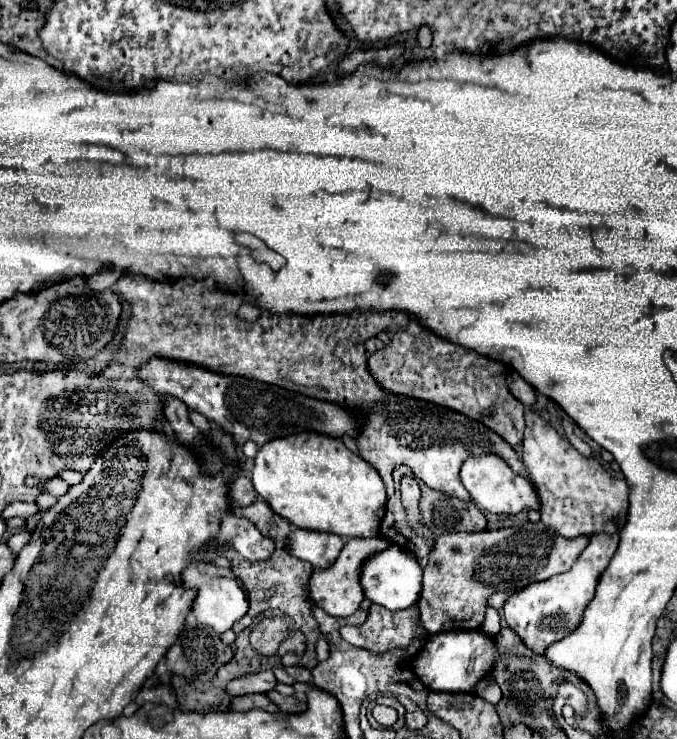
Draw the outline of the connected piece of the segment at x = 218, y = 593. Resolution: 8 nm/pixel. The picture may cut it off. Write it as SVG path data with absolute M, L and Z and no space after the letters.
M192 562L182 572L182 584L184 588L196 590L196 598L192 602L192 614L200 624L214 628L218 634L232 628L236 620L240 620L248 612L248 594L244 584L234 578L232 574L222 576L222 568L208 564L208 562Z

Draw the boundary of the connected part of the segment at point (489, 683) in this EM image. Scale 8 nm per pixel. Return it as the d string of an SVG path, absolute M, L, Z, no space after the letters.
M491 676L486 677L478 683L472 690L472 693L484 698L493 705L496 705L503 696L501 689Z

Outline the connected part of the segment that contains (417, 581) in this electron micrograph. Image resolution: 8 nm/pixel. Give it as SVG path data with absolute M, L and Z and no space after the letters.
M390 546L388 550L380 552L376 558L370 558L364 562L362 568L362 586L366 592L366 598L374 604L380 604L392 612L406 610L414 604L418 604L420 592L422 592L422 568L418 564L418 558L400 546Z

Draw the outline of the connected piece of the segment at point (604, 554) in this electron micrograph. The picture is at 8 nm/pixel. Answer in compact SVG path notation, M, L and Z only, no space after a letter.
M618 532L592 536L586 550L578 556L578 562L574 562L568 572L556 574L544 582L536 582L508 596L508 600L502 606L504 618L508 626L522 638L526 648L530 648L534 654L542 654L554 642L566 638L570 632L574 632L580 626L582 614L590 604L590 600L594 598L600 574L608 568L618 548L618 538L620 538Z

